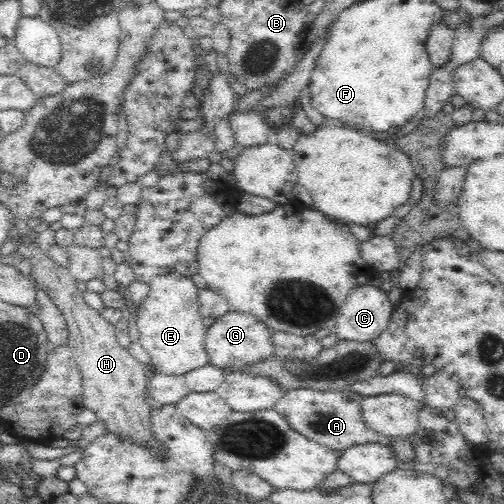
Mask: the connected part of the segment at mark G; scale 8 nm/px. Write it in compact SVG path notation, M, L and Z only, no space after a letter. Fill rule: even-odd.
M229 310L224 316L219 316L205 334L205 349L209 356L210 364L232 373L240 366L256 364L268 356L275 354L272 340L272 331L262 320L249 313Z

